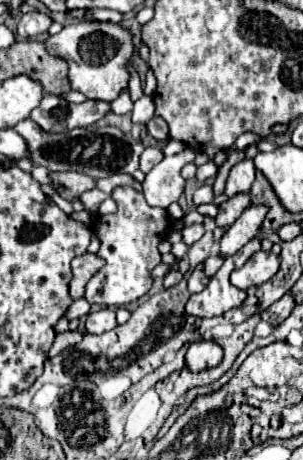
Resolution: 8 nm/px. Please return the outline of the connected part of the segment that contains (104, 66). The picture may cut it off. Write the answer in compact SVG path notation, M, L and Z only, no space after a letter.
M80 21L62 27L60 33L48 37L46 51L54 57L62 57L68 63L68 81L74 91L84 93L88 99L114 101L130 81L130 57L134 53L132 33L120 23L112 21Z

